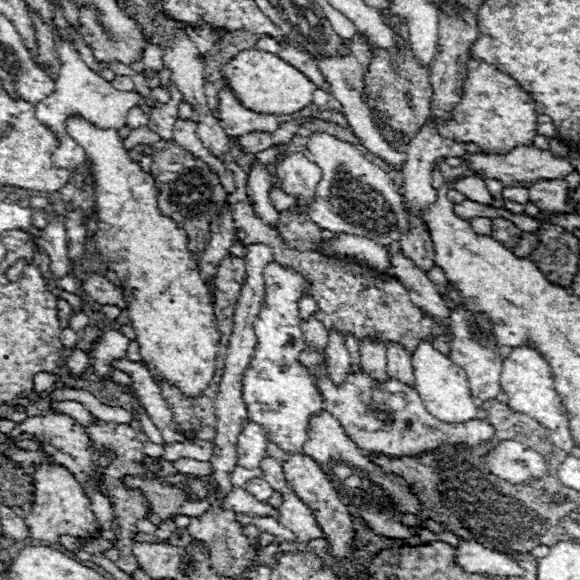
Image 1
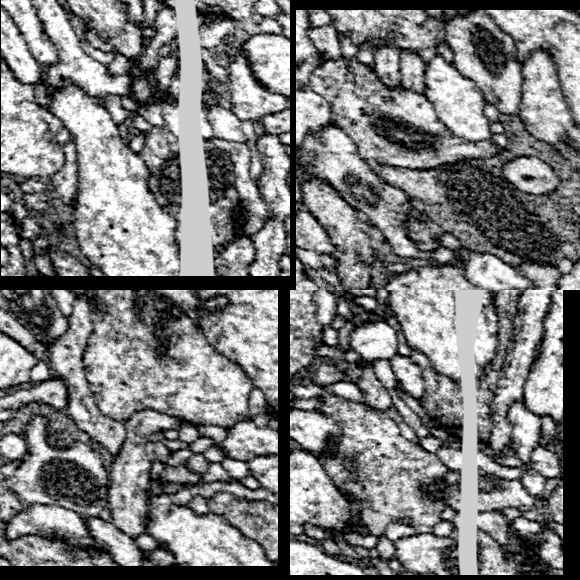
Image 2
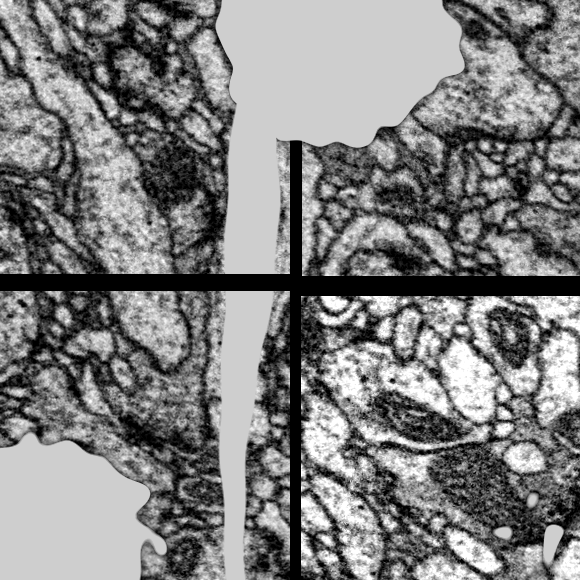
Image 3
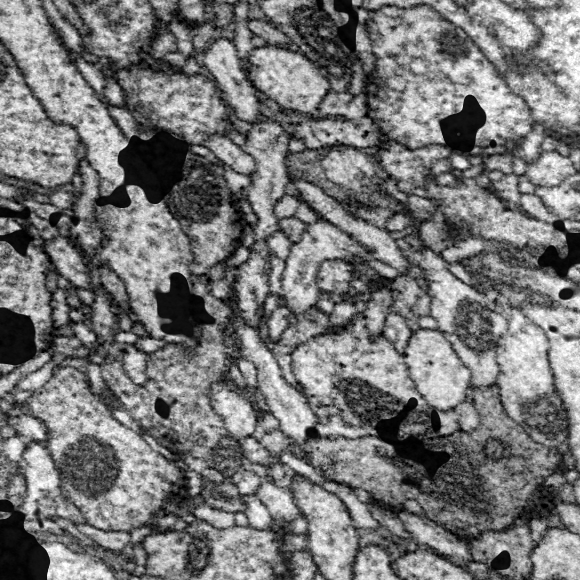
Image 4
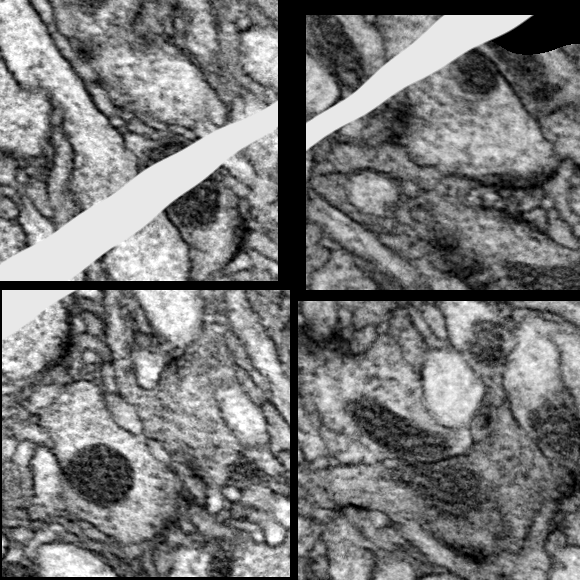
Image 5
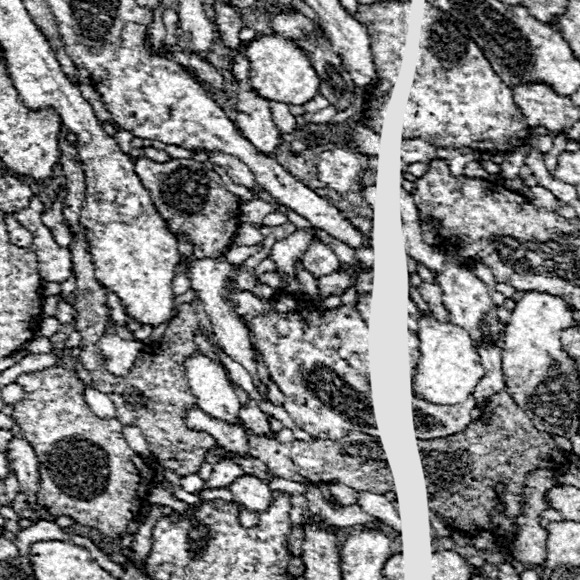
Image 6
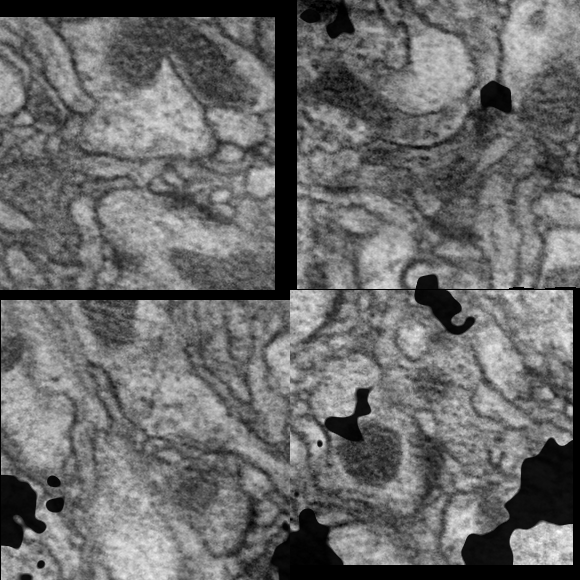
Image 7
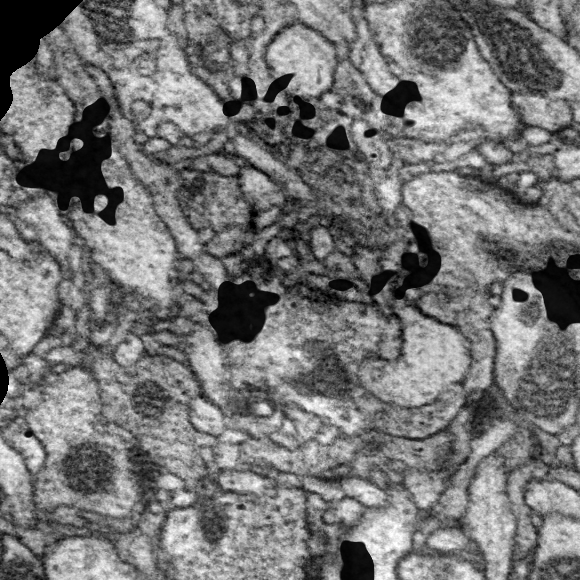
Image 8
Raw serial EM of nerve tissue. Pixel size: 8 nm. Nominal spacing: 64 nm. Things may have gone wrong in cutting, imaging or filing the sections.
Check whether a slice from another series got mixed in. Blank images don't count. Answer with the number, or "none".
none

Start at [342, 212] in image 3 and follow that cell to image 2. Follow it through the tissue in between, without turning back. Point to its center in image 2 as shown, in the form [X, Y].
[4, 505]

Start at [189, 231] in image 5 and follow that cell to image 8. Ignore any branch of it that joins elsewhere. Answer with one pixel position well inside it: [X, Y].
[208, 199]

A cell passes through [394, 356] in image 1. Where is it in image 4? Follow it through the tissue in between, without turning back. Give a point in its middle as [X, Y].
[397, 331]

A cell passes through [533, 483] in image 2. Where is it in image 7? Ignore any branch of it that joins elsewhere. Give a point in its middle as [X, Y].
[515, 445]

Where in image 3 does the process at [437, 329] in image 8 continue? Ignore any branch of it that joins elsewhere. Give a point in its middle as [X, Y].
[472, 383]

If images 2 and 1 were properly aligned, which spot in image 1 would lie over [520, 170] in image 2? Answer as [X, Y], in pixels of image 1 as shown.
[495, 451]

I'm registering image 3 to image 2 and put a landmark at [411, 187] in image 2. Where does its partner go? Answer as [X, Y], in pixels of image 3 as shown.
[415, 474]

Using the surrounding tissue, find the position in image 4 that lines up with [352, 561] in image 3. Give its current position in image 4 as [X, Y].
[325, 555]

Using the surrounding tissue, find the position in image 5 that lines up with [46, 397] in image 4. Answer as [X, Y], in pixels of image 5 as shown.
[58, 408]

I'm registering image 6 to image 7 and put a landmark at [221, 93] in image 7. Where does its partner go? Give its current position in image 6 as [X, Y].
[529, 77]

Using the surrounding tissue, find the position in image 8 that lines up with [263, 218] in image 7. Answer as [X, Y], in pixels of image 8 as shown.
[569, 202]

